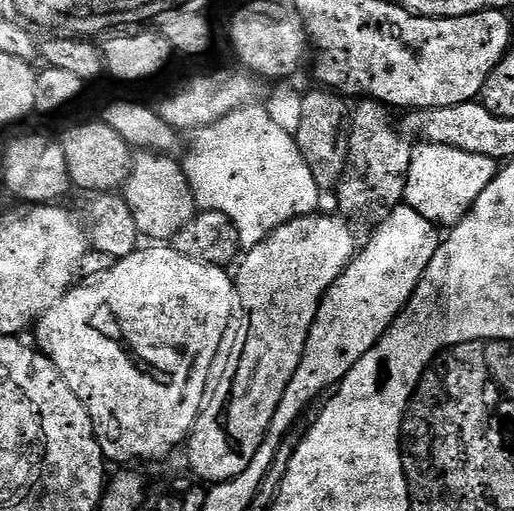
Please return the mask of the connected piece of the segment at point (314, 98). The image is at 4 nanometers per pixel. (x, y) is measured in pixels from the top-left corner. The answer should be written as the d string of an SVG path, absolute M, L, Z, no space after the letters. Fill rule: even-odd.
M318 90L302 96L300 102L300 126L296 133L298 149L312 170L319 189L337 189L346 165L346 137L348 135L348 104L333 90ZM346 104L347 108L346 108Z

